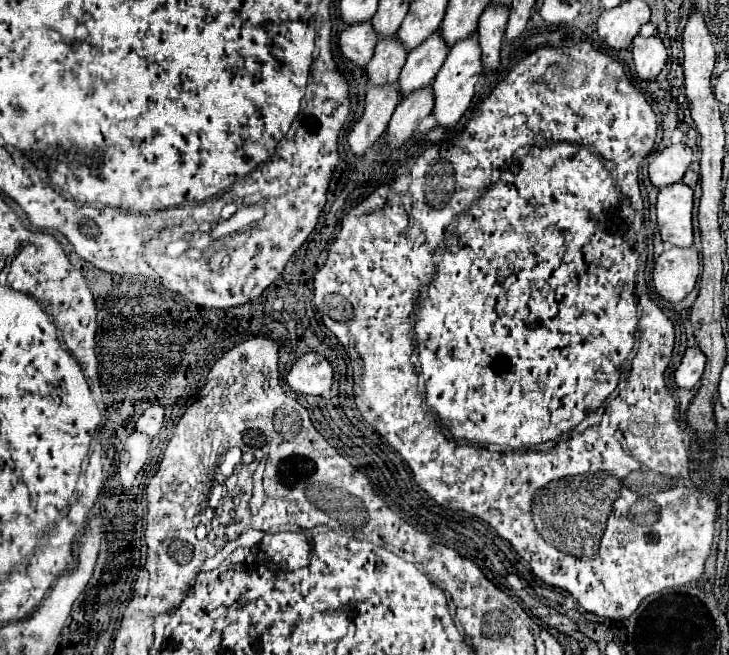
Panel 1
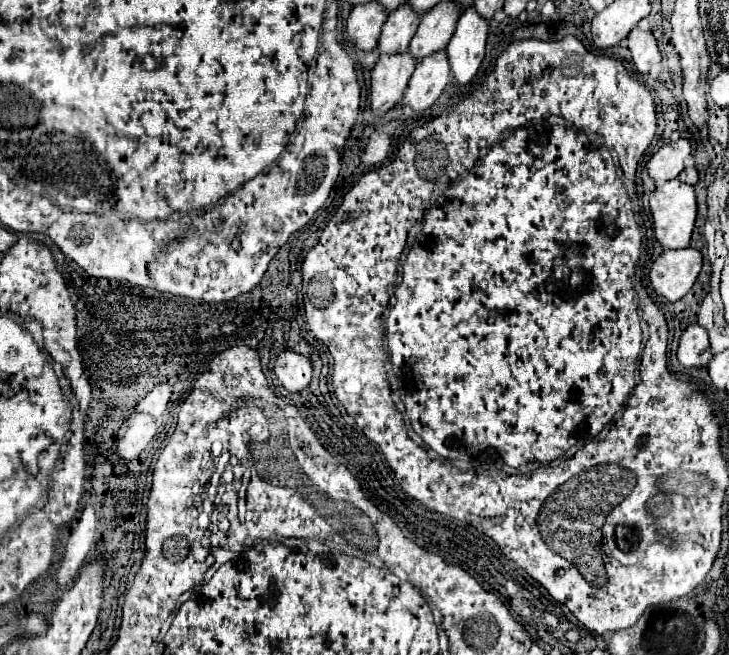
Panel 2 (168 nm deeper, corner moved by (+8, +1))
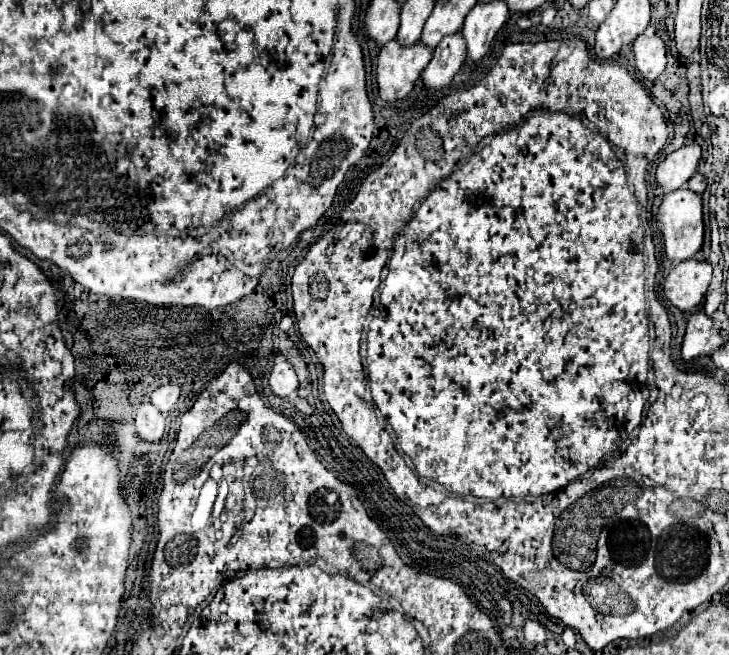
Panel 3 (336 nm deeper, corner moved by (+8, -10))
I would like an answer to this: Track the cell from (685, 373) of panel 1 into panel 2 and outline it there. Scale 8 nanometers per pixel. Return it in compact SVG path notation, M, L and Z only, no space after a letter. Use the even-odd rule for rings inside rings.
M691 323L679 341L677 359L683 367L703 367L711 359L711 345L707 331L699 323Z

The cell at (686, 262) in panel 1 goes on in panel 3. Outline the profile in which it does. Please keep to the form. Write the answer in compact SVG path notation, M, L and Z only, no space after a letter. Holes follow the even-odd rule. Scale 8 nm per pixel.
M685 260L671 268L663 282L665 298L681 312L693 310L705 296L711 282L711 264L701 260Z

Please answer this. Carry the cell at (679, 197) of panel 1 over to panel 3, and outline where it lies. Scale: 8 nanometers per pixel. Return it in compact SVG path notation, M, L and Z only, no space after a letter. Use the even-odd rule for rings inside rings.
M673 190L669 192L659 210L657 210L657 226L663 234L665 240L665 254L669 260L673 262L681 262L681 260L689 260L697 254L697 250L703 244L703 208L701 208L701 196L691 192L691 190Z

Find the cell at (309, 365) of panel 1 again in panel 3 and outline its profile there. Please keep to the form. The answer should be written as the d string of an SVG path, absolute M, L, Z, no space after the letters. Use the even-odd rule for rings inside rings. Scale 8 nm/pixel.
M285 360L277 362L271 370L269 386L277 396L283 396L283 398L295 396L297 390L299 390L299 380L297 380L297 374L295 374L293 366Z

